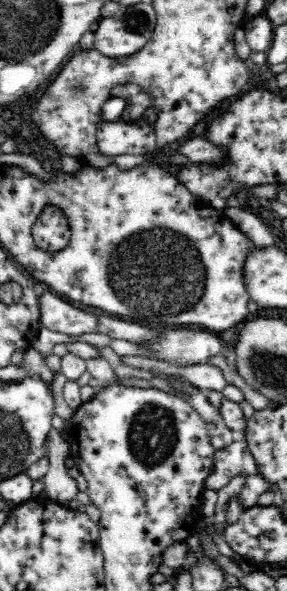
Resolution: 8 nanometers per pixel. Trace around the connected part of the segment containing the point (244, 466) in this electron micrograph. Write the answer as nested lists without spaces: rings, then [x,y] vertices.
[[[236,437],[231,445],[215,452],[213,471],[206,479],[205,487],[217,491],[225,487],[235,476],[257,475],[260,473],[246,441],[243,437]]]

